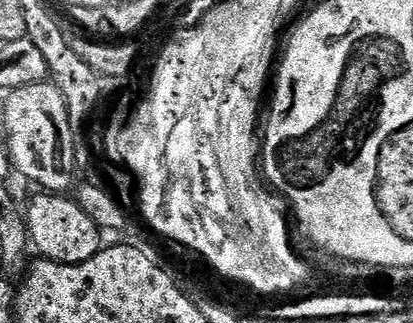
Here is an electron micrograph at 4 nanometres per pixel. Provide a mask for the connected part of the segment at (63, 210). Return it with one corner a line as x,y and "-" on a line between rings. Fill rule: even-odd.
51,192
37,193
37,198
26,206
28,241
41,259
73,266
90,260
102,249
102,231
91,216
81,208
79,201

